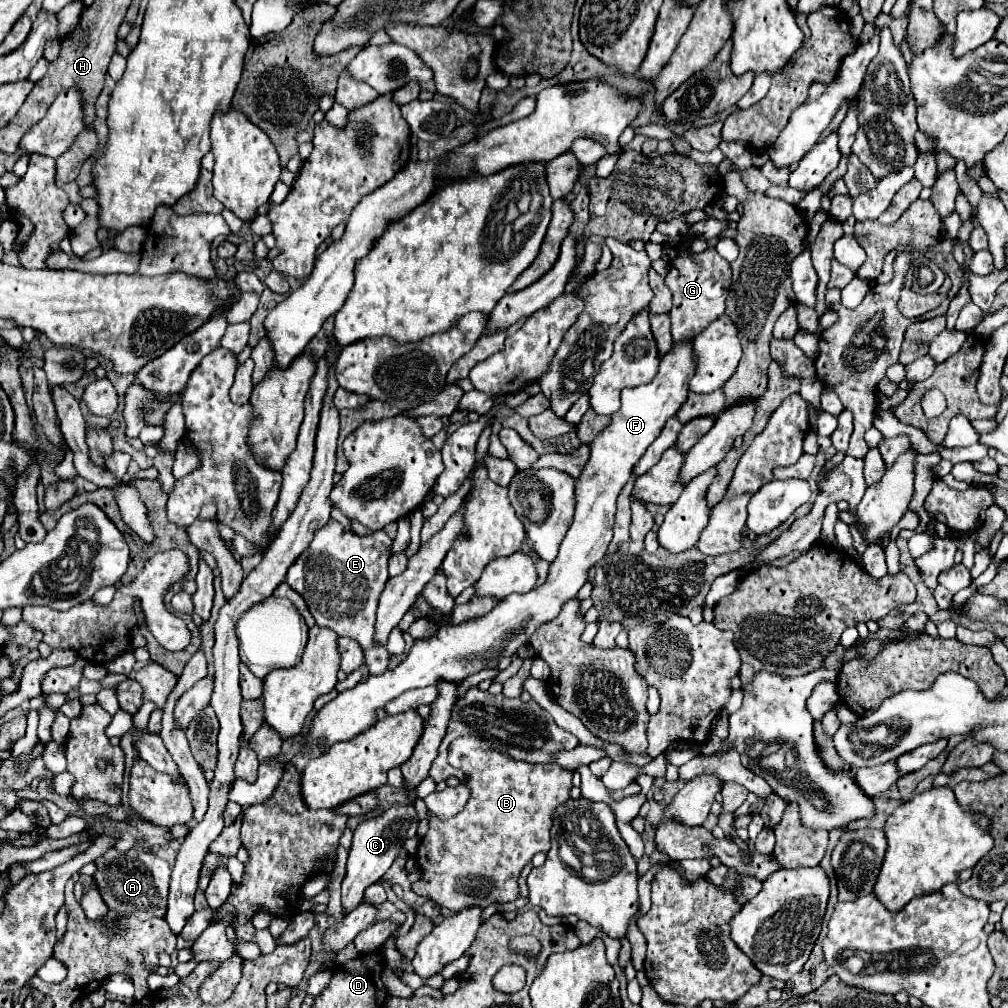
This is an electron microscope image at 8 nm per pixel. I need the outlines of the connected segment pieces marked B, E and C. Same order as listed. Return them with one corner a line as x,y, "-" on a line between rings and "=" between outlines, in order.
460,737
450,743
448,763
466,771
466,783
472,783
472,799
468,799
464,811
448,821
440,821
430,815
430,829
416,851
416,863
422,871
422,879
412,883
412,891
454,913
470,907
486,909
492,903
510,903
518,897
518,877
524,865
528,865
536,853
548,851
550,847
552,811
560,803
568,801
572,773
560,771
560,767
552,767
552,763
528,765
524,761
514,761
512,757
492,749
482,739
472,737
=
330,519
322,529
314,533
308,549
288,569
286,583
298,591
316,625
336,631
340,637
356,639
366,651
366,663
372,675
380,675
388,669
390,653
386,647
374,645
374,621
378,597
388,581
388,557
392,539
384,531
370,535
356,535
352,529
342,527
=
404,803
404,805
394,805
382,815
360,823
360,827
353,835
350,857
346,863
346,877
342,881
342,905
346,911
352,911
360,905
366,887
376,883
388,871
392,861
396,859
396,853
402,849
402,843
416,835
416,827
418,827
416,819
418,819
416,809

